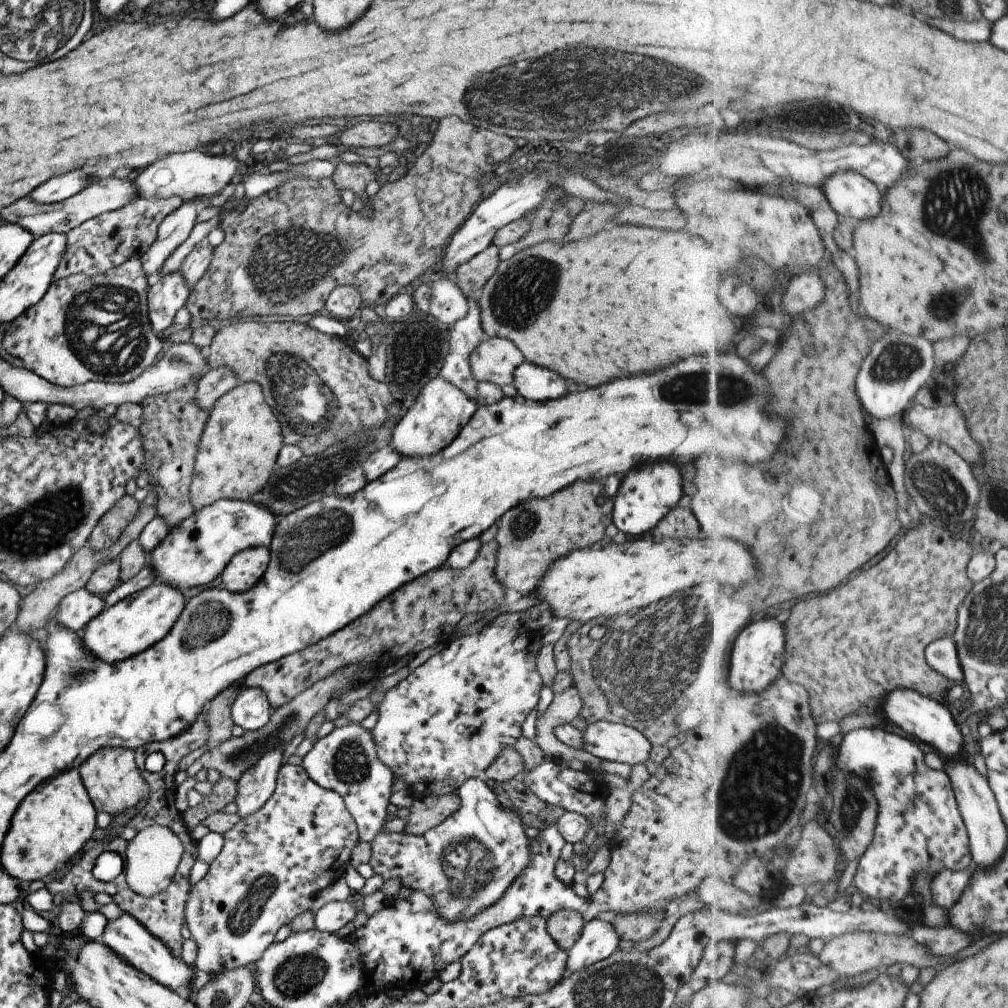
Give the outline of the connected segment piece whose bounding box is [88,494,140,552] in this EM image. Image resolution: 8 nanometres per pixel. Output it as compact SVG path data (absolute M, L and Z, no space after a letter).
M128 494L124 495L92 529L89 538L90 548L94 552L110 548L124 532L124 529L134 520L140 503Z

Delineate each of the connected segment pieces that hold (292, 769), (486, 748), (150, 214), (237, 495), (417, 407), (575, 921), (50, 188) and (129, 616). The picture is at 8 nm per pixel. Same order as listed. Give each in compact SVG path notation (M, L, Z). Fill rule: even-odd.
M284 764L280 767L277 783L272 793L272 796L264 802L264 806L260 806L260 810L252 812L250 816L241 818L238 823L234 824L230 830L222 834L224 837L224 844L220 854L216 856L216 860L212 860L209 864L208 874L198 884L194 884L190 888L187 902L185 904L185 922L191 932L191 937L196 941L198 954L194 966L203 976L210 974L220 974L224 970L234 970L240 966L254 964L258 962L262 953L270 944L275 941L275 936L282 926L288 926L292 920L304 912L310 911L312 901L316 895L323 889L332 884L332 882L339 876L344 875L346 866L349 865L350 851L359 842L359 834L357 831L357 824L346 808L344 799L337 793L331 790L322 788L313 780L310 780L303 765Z
M527 625L522 626L486 626L481 632L475 632L470 636L461 636L458 639L450 640L441 652L426 660L422 666L418 666L414 672L398 684L386 692L379 706L380 717L374 727L370 729L372 732L372 740L376 744L376 754L382 760L382 764L386 768L390 768L390 772L394 774L395 780L404 780L406 789L416 796L442 796L444 794L457 794L458 788L469 778L484 777L485 770L498 758L501 750L506 746L514 746L518 742L518 738L522 736L522 722L526 720L526 716L535 708L540 699L540 690L544 685L544 681L537 671L536 658L539 650L542 650L542 633L539 630L528 628Z
M178 196L167 199L150 200L137 198L115 211L108 211L86 220L66 234L66 252L60 266L54 273L55 279L84 273L94 276L108 272L111 268L124 264L130 258L141 257L158 238L158 227L170 212L182 206Z
M258 382L239 383L221 396L209 412L191 478L192 506L197 511L220 499L249 500L258 504L258 492L266 486L270 474L274 471L274 464L277 464L280 449L284 445L281 424L267 403L262 387Z
M437 376L420 390L416 402L412 403L404 418L395 426L390 446L404 458L436 456L440 450L456 440L456 436L462 432L462 428L468 424L478 407L479 404L470 400L460 388Z
M575 909L560 910L560 912L551 914L546 920L548 934L566 952L576 944L585 924L582 919L582 912Z
M80 170L76 172L68 172L64 176L58 176L58 178L52 178L48 182L44 182L42 186L38 186L30 198L34 202L42 204L58 203L74 196L74 194L85 189L91 178L88 178L88 174L82 174Z
M154 582L148 588L119 600L102 610L96 618L92 618L80 632L82 644L90 654L104 662L120 662L124 658L130 658L160 642L176 624L186 602L184 594L178 588Z

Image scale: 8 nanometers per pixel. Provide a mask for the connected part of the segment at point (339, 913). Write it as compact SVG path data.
M352 900L333 901L324 904L315 915L315 928L334 934L354 920L359 908Z

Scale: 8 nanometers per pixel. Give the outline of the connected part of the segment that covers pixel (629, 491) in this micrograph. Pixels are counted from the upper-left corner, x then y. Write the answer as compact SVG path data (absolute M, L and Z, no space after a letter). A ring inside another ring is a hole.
M668 462L642 466L638 470L632 470L626 476L626 488L624 488L624 480L620 482L618 492L613 499L613 522L620 532L630 536L640 536L652 530L674 506L677 506L681 496L682 478L676 466ZM624 492L626 492L626 498L624 498Z

